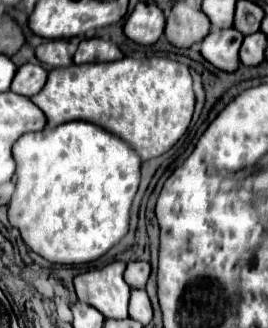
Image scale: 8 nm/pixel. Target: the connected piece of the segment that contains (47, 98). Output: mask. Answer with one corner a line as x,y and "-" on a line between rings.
124,57
110,63
86,63
52,69
48,83
32,101
44,111
48,127
66,121
90,121
126,139
142,161
166,153
188,129
194,113
192,75
186,65
166,57

